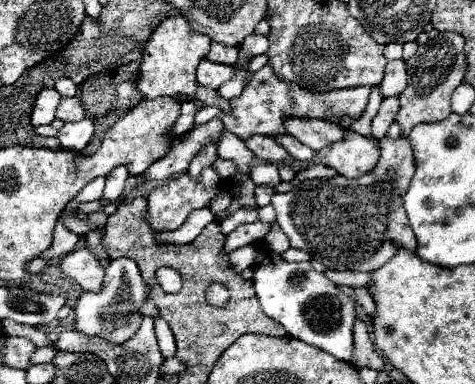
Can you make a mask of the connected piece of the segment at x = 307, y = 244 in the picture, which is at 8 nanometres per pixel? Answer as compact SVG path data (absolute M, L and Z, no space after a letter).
M385 135L383 139L379 139L379 147L381 147L379 163L359 179L347 179L341 175L333 179L311 179L309 187L295 187L289 193L275 193L271 197L271 205L275 207L277 213L277 223L289 237L291 247L303 249L313 257L321 259L329 269L339 271L343 269L373 271L383 267L399 247L415 251L417 241L409 225L409 219L403 211L403 195L407 193L409 183L415 175L415 157L411 143L403 135L397 139Z

